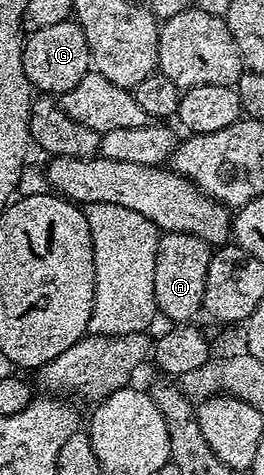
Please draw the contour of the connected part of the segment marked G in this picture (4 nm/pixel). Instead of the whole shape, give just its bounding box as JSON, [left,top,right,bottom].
[22,18,92,98]

